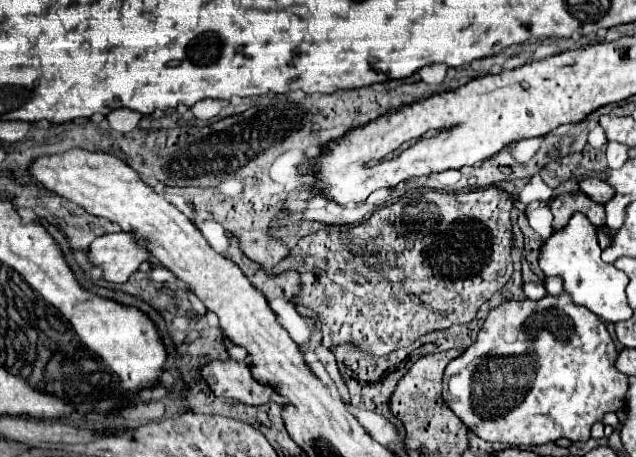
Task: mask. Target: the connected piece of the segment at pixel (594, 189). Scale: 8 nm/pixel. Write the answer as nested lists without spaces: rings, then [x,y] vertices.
[[[586,177],[586,179],[582,179],[580,181],[580,189],[584,193],[588,193],[588,197],[592,201],[596,201],[596,203],[604,203],[604,201],[608,201],[614,195],[614,189],[606,181],[602,181],[598,177]]]

